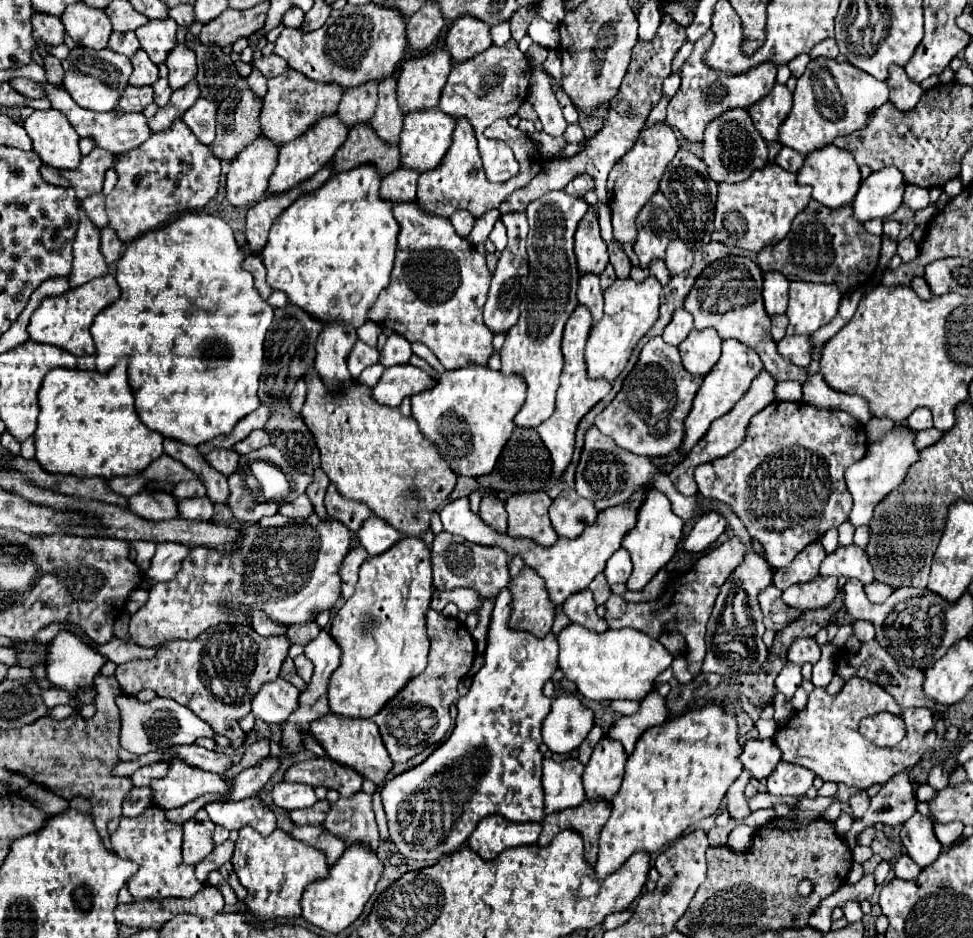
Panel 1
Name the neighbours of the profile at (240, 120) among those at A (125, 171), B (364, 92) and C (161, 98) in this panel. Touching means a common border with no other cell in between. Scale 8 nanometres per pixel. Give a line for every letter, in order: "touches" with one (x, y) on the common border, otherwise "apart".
A: touches (214, 154)
B: apart
C: apart

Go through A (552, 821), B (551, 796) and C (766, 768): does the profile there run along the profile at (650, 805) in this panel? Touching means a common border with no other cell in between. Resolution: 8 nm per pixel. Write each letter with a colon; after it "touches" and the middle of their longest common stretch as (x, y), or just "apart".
A: touches (603, 825)
B: touches (582, 783)
C: touches (740, 758)

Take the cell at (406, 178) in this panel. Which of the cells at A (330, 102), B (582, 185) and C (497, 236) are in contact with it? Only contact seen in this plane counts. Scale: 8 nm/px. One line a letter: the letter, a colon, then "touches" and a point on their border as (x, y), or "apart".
A: apart
B: apart
C: apart

